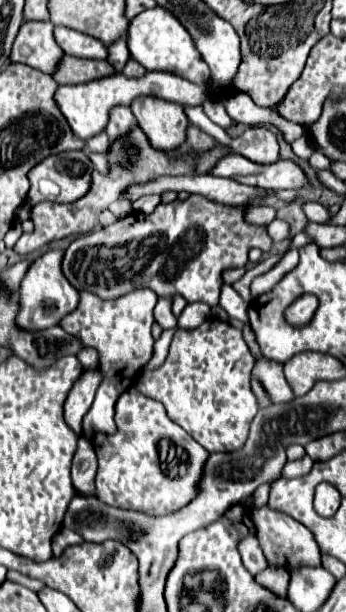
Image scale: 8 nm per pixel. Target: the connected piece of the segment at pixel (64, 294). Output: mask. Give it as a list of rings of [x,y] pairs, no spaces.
[[[46,250],[42,256],[38,256],[30,268],[26,270],[26,276],[20,284],[20,314],[18,324],[28,330],[44,330],[50,326],[56,326],[60,318],[76,308],[78,292],[70,286],[70,282],[62,274],[62,250]]]

